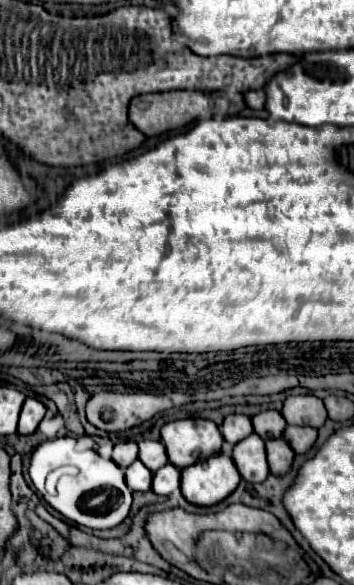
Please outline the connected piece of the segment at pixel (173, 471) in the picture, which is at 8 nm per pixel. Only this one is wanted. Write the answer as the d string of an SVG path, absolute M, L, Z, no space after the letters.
M166 464L160 468L160 472L154 474L152 480L152 490L160 496L170 496L174 490L180 488L180 470L172 464Z

